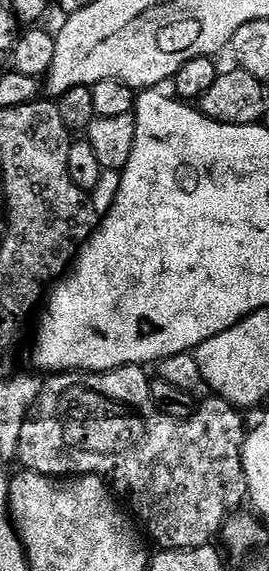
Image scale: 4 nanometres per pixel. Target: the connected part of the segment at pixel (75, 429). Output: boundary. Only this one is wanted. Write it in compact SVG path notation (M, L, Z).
M140 365L131 367L115 367L113 371L94 371L91 373L56 373L45 382L38 401L32 407L28 420L22 425L22 437L18 440L18 453L16 459L19 466L26 471L33 471L39 475L51 475L53 477L75 477L77 475L98 475L114 488L117 496L128 498L127 506L131 514L141 524L148 526L146 535L157 544L157 548L165 551L193 551L199 547L207 547L213 542L215 535L219 536L224 530L224 523L229 515L239 512L243 503L248 499L248 482L244 472L244 441L246 438L246 426L241 412L232 403L219 397L208 397L199 404L196 414L189 419L175 419L158 409L154 405L150 375Z

